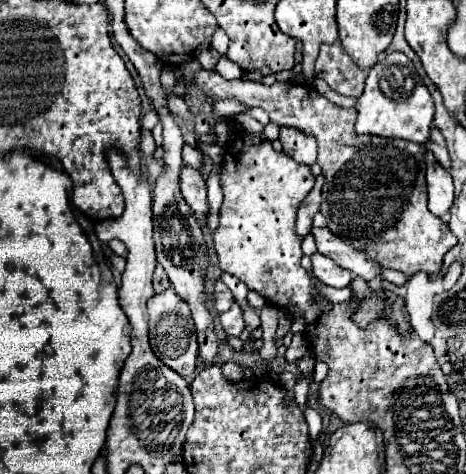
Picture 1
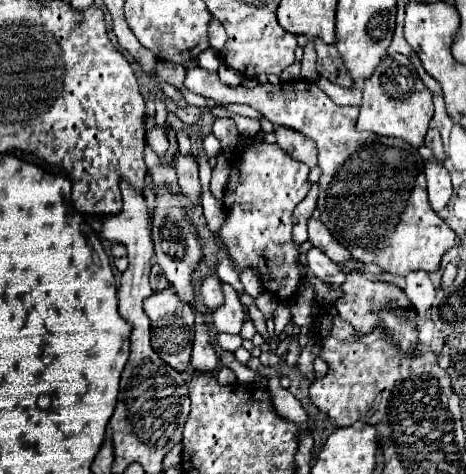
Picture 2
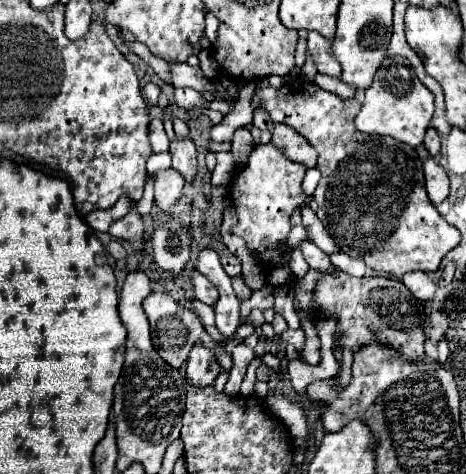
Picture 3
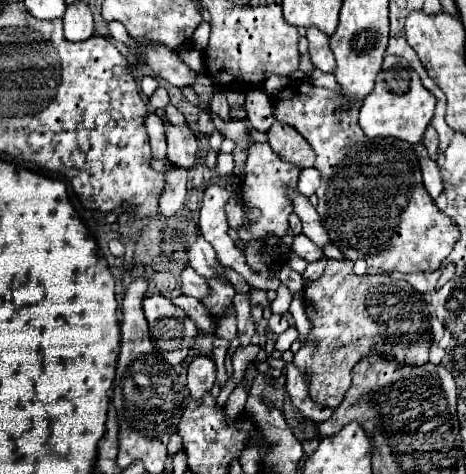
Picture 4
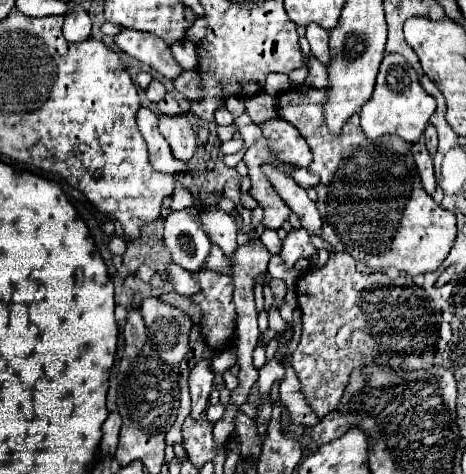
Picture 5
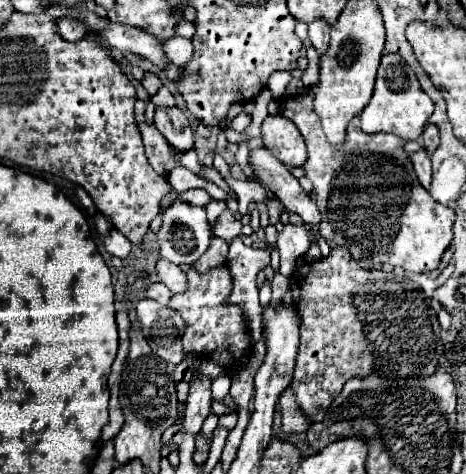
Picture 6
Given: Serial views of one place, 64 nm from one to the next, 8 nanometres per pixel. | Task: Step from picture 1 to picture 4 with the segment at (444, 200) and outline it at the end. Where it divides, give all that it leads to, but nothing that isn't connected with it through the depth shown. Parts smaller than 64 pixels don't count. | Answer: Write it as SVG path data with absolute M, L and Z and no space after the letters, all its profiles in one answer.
M416 144L414 146L418 158L420 158L420 168L422 168L422 176L424 176L424 186L428 190L428 194L432 196L432 200L436 200L442 192L444 192L444 182L442 182L442 174L440 168L436 164L436 160L432 160L424 148L424 144Z

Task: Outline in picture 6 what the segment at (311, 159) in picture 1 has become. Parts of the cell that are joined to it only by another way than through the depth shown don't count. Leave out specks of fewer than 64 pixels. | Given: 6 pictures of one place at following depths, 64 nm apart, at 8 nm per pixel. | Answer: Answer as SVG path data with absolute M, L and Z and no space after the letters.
M282 114L268 116L262 122L262 138L272 156L276 156L288 168L302 166L308 160L302 134L298 132L296 124Z

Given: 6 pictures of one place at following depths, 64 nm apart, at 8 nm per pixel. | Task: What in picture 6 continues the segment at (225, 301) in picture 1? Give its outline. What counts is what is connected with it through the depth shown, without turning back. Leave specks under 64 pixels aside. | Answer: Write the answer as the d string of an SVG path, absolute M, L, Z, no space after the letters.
M160 260L156 264L156 272L158 272L158 278L164 286L168 286L172 292L184 292L184 288L188 288L188 278L186 278L186 272L182 272L180 266L168 262L168 260Z

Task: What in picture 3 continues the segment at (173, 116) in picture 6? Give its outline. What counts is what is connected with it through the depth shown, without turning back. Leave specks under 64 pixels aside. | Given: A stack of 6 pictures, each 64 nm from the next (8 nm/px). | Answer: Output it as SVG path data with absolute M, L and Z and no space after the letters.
M190 138L176 140L170 144L170 150L172 150L172 168L182 174L186 184L192 182L198 174L198 170L196 170L196 146L192 144L192 140Z

